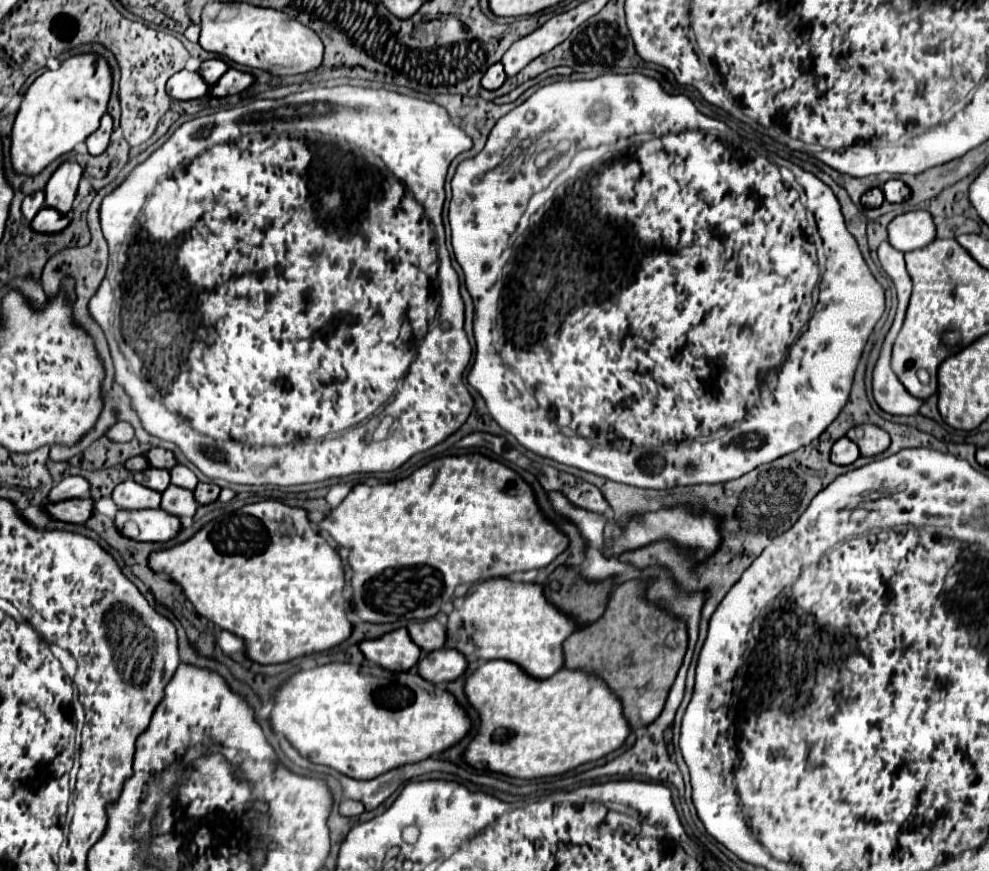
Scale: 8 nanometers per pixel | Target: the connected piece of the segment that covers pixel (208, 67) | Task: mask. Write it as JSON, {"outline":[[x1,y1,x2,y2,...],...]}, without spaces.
{"outline":[[209,59,209,61,203,61,203,63,201,63,199,73,203,75,203,79,207,79,207,85,213,87,227,69,229,69,229,67,227,67,225,61,221,61,221,59]]}

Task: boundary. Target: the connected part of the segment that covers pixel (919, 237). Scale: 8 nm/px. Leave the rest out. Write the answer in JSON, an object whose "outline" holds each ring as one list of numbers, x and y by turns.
{"outline":[[907,211,889,223,889,243,899,251,927,247,937,237,937,227,929,211]]}

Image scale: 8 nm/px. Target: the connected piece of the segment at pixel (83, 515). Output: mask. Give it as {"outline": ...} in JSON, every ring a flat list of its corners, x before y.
{"outline":[[91,497,85,499,67,499,61,503,49,503,47,511,53,519,67,523,85,523,93,513,95,501]]}

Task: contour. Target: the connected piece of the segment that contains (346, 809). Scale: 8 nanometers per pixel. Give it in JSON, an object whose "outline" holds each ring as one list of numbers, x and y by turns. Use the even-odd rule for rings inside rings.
{"outline":[[347,799,347,801,341,801,339,803,339,813,345,815,345,817,355,817,355,815,361,815,363,811,365,811,365,807,363,807,361,801]]}

